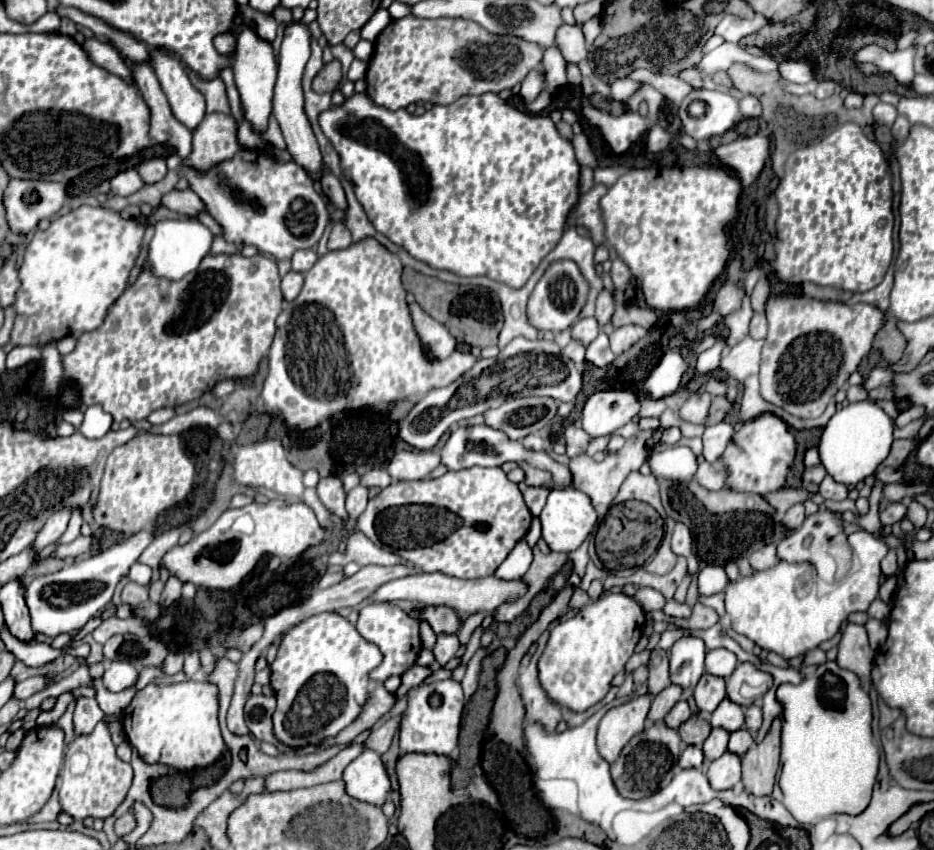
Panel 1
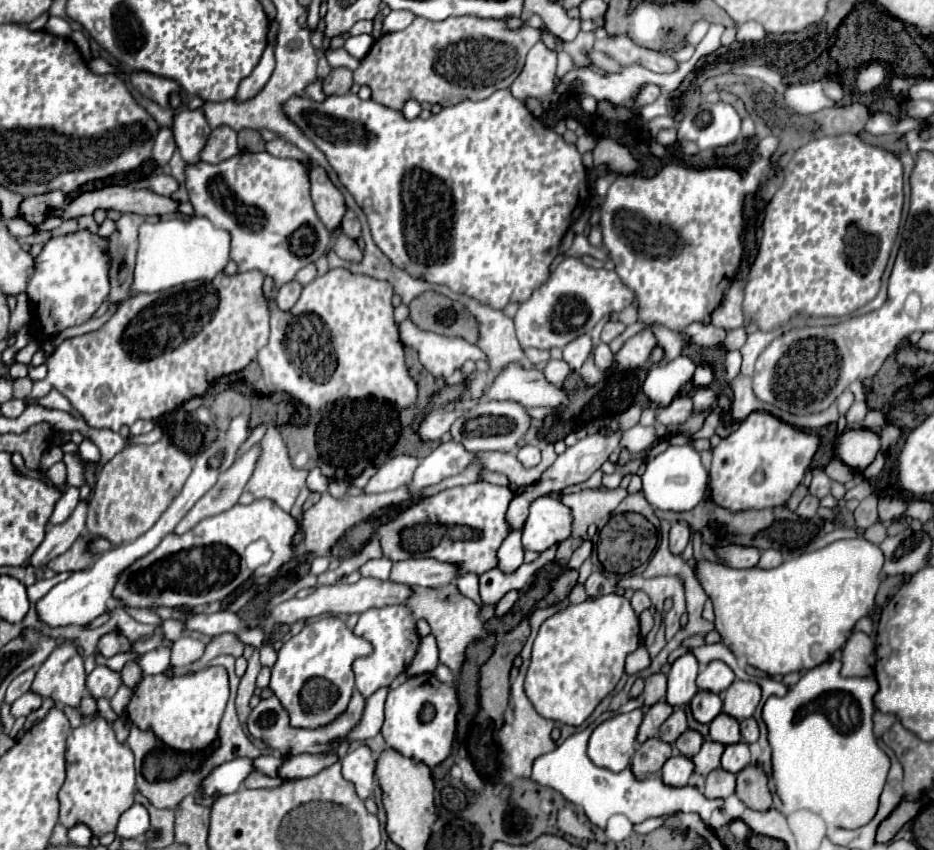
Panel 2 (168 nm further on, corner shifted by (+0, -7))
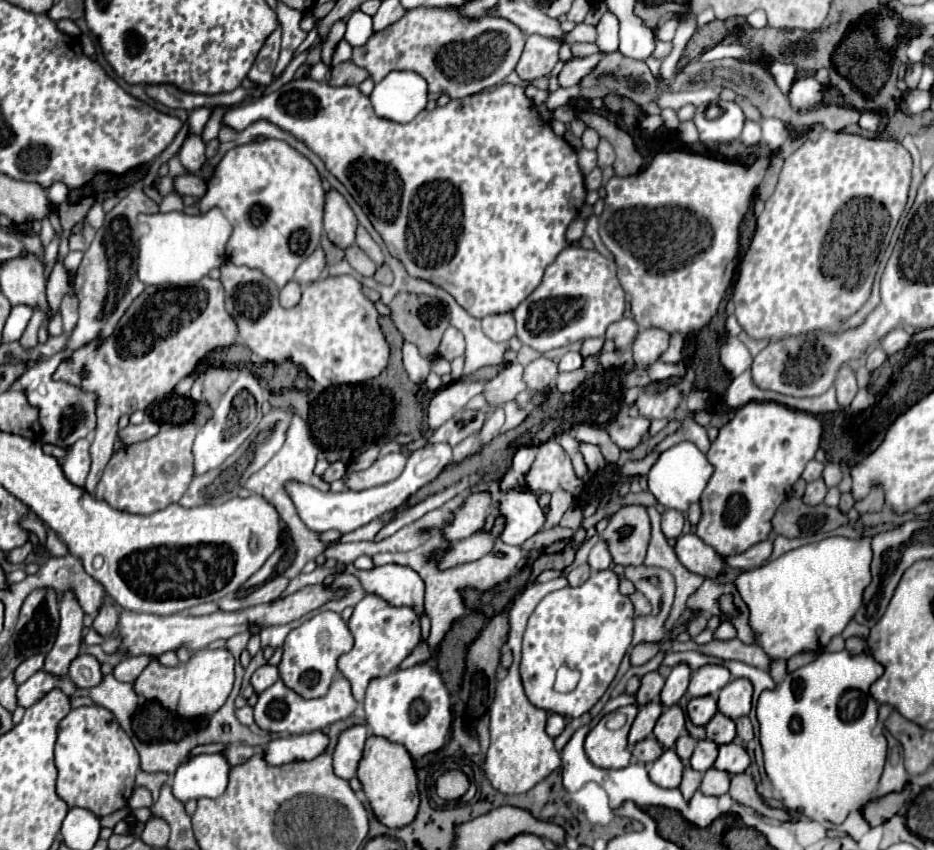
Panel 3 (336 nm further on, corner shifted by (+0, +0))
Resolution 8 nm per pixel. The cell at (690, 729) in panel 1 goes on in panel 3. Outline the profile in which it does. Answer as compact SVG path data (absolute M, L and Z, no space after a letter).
M683 734L683 736L677 740L675 752L677 752L677 756L683 760L683 764L689 762L689 758L691 758L691 754L693 754L693 750L695 750L695 744L697 744L697 740L693 740L689 734Z

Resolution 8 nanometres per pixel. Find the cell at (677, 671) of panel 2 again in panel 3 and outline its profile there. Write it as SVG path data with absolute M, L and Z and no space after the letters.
M677 664L671 674L665 680L663 692L661 692L661 704L665 708L677 704L681 700L681 696L687 692L689 686L689 678L691 678L691 670L687 664Z

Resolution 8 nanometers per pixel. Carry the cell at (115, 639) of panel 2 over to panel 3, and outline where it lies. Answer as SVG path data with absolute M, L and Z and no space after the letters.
M103 602L95 620L93 620L93 628L103 634L103 636L109 636L115 632L117 628L117 608L113 602Z

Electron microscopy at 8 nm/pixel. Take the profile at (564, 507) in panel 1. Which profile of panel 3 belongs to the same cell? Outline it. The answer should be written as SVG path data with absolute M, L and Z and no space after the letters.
M501 490L497 496L497 510L497 516L505 520L503 532L499 534L499 540L503 540L505 544L519 546L535 532L539 532L545 524L545 516L541 506L537 504L537 496L529 490Z

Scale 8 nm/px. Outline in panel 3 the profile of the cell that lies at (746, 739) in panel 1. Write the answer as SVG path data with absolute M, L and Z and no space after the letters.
M723 744L719 746L719 756L715 760L715 768L729 772L729 774L741 774L749 768L749 754L741 744Z

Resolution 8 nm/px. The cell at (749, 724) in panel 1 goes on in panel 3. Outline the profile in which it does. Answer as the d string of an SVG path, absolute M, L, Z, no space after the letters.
M743 716L743 718L735 720L735 722L737 722L737 738L739 738L743 744L747 744L747 742L753 738L753 726L751 726L749 718Z

